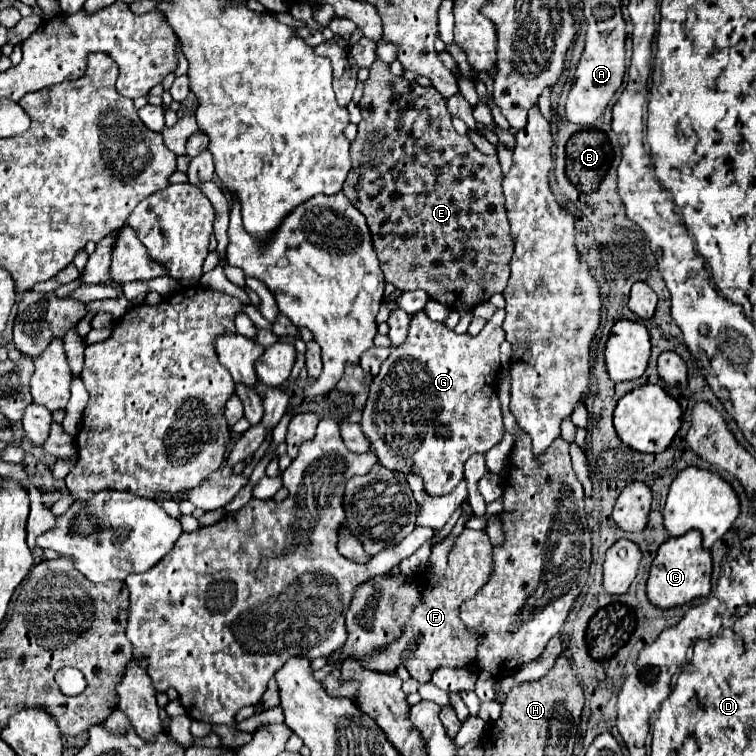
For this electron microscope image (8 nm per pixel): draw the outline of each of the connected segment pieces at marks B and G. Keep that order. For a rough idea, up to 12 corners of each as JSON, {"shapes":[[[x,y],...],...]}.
{"shapes":[[[602,130],[566,144],[566,176],[594,192],[614,164]],[[498,310],[424,312],[370,384],[382,466],[450,494],[504,438]]]}

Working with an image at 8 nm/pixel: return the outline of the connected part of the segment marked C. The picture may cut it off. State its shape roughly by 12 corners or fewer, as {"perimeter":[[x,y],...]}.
{"perimeter":[[702,534],[668,538],[646,584],[658,608],[710,594]]}

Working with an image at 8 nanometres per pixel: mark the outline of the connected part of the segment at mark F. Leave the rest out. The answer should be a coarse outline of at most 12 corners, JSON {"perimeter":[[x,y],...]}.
{"perimeter":[[464,530],[446,572],[422,574],[400,638],[358,660],[420,684],[474,664],[484,632],[460,606],[492,576],[486,532]]}

